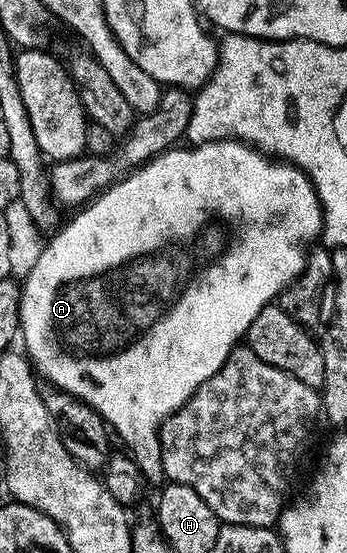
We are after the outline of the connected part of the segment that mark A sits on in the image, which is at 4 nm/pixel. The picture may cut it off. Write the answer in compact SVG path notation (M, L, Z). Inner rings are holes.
M222 139L216 143L179 145L165 151L130 175L123 176L118 183L111 184L106 191L74 213L76 215L67 224L64 222L54 232L56 235L51 240L46 240L36 265L22 280L18 334L31 358L30 366L44 380L47 378L52 388L88 403L99 412L104 420L109 421L114 434L123 438L124 445L128 447L124 448L137 461L146 482L162 484L165 476L159 430L163 423L173 412L184 407L199 387L219 372L221 365L225 365L231 350L240 346L249 325L253 325L253 317L257 317L261 309L272 306L273 301L278 300L304 274L307 255L303 252L303 246L314 239L318 240L323 234L323 203L310 177L301 168L265 155L249 143ZM131 395L139 395L139 415L127 415L123 408L134 405L135 399Z

